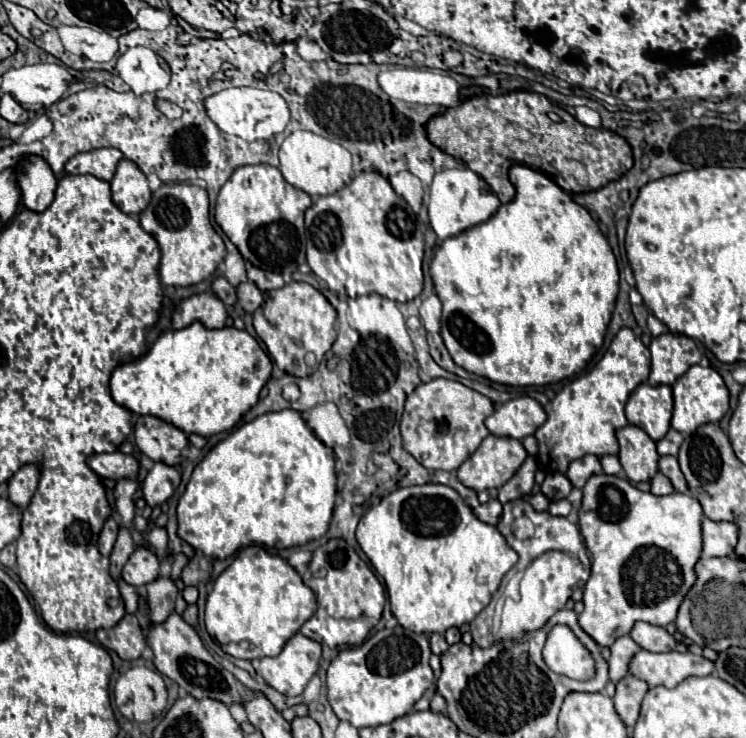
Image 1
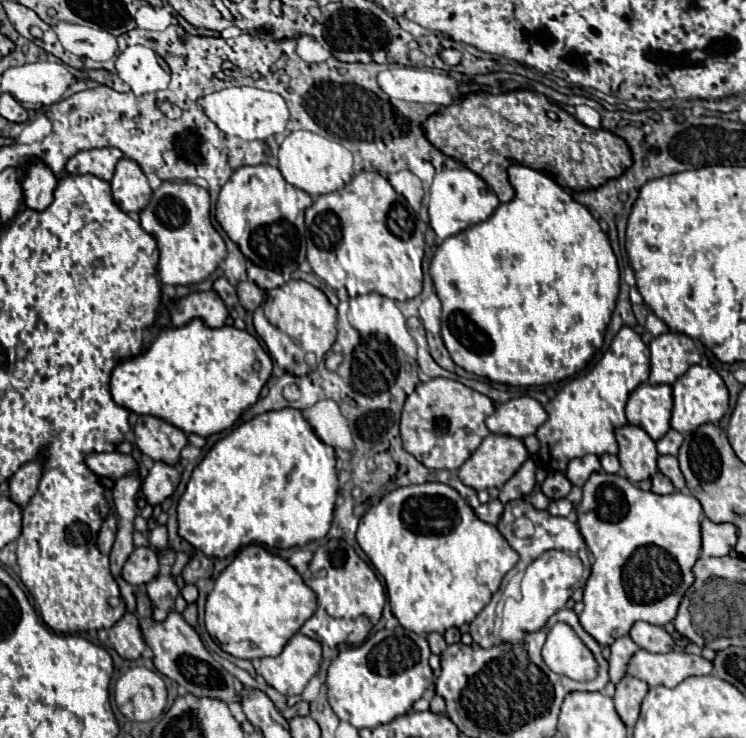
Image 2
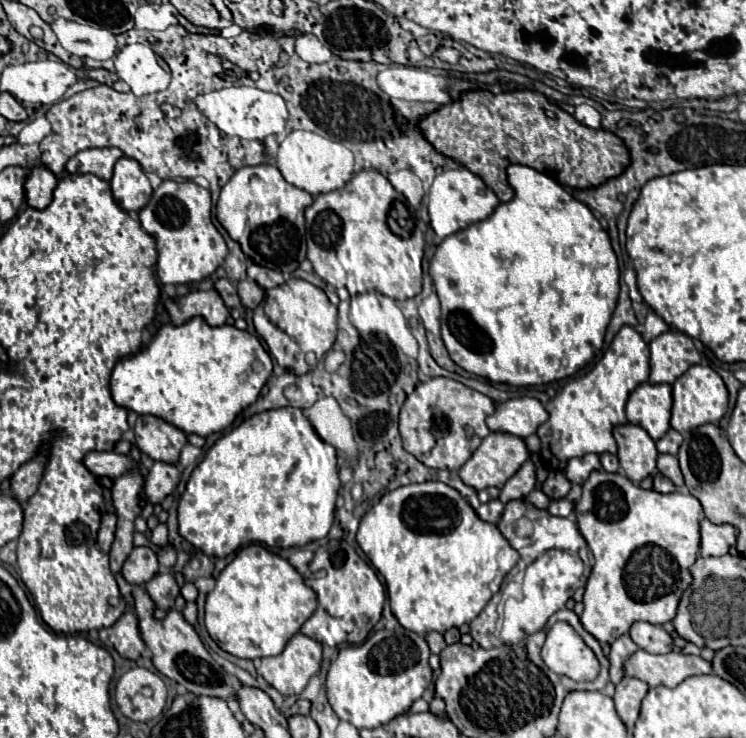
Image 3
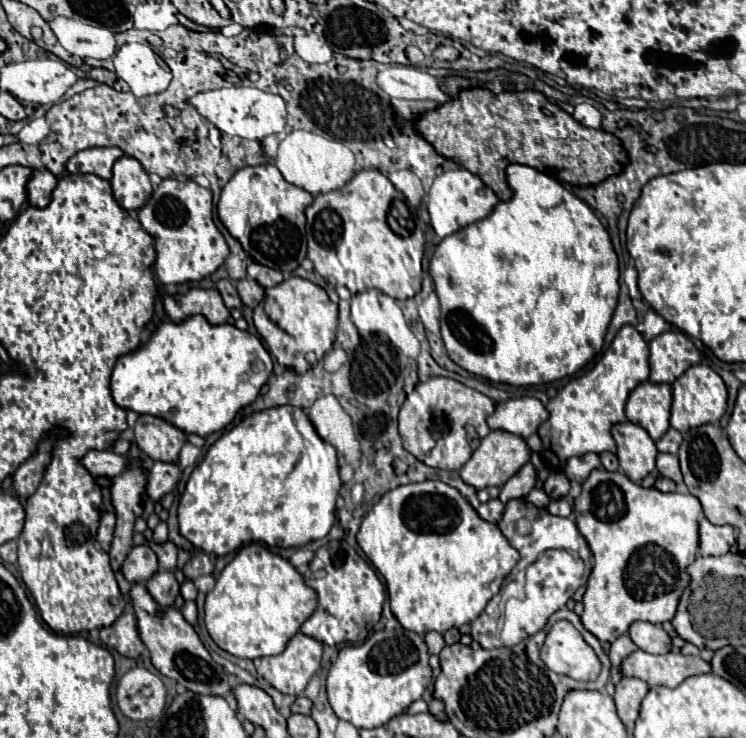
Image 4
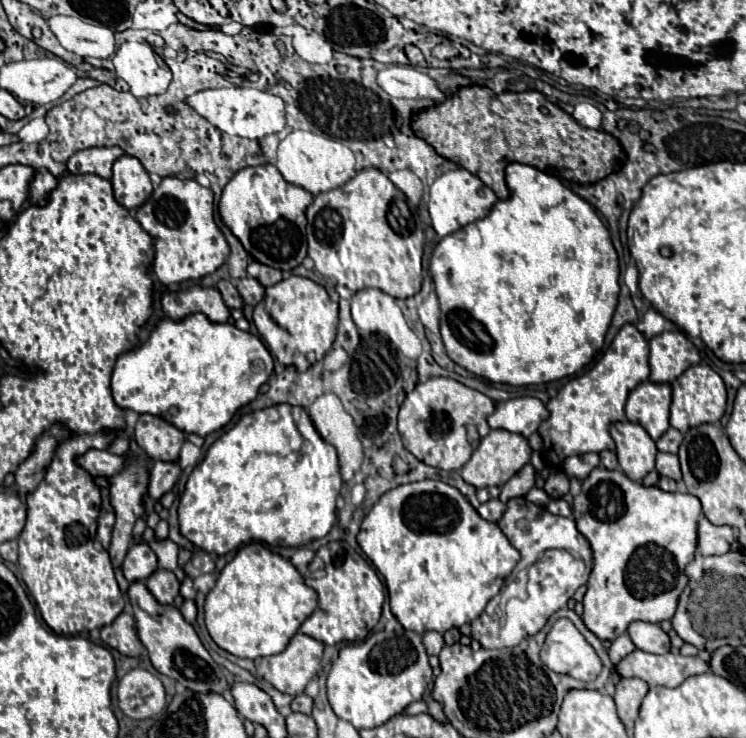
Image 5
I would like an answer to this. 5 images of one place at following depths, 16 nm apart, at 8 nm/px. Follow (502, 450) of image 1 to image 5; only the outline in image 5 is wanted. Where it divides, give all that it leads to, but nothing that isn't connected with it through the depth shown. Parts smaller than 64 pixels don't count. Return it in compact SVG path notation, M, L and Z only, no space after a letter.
M490 430L490 434L480 440L478 448L474 450L472 458L466 462L460 474L468 484L476 488L488 488L488 486L502 488L522 466L530 462L530 454L532 450L524 436L516 436L514 432L504 432L504 430Z

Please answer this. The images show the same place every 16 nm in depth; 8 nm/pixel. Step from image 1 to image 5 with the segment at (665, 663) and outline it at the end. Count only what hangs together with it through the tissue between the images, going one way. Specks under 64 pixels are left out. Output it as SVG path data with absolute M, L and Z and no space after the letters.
M634 650L624 660L620 660L614 670L620 678L640 678L650 686L676 688L688 676L708 672L708 664L698 656L682 656L672 652L658 656Z

